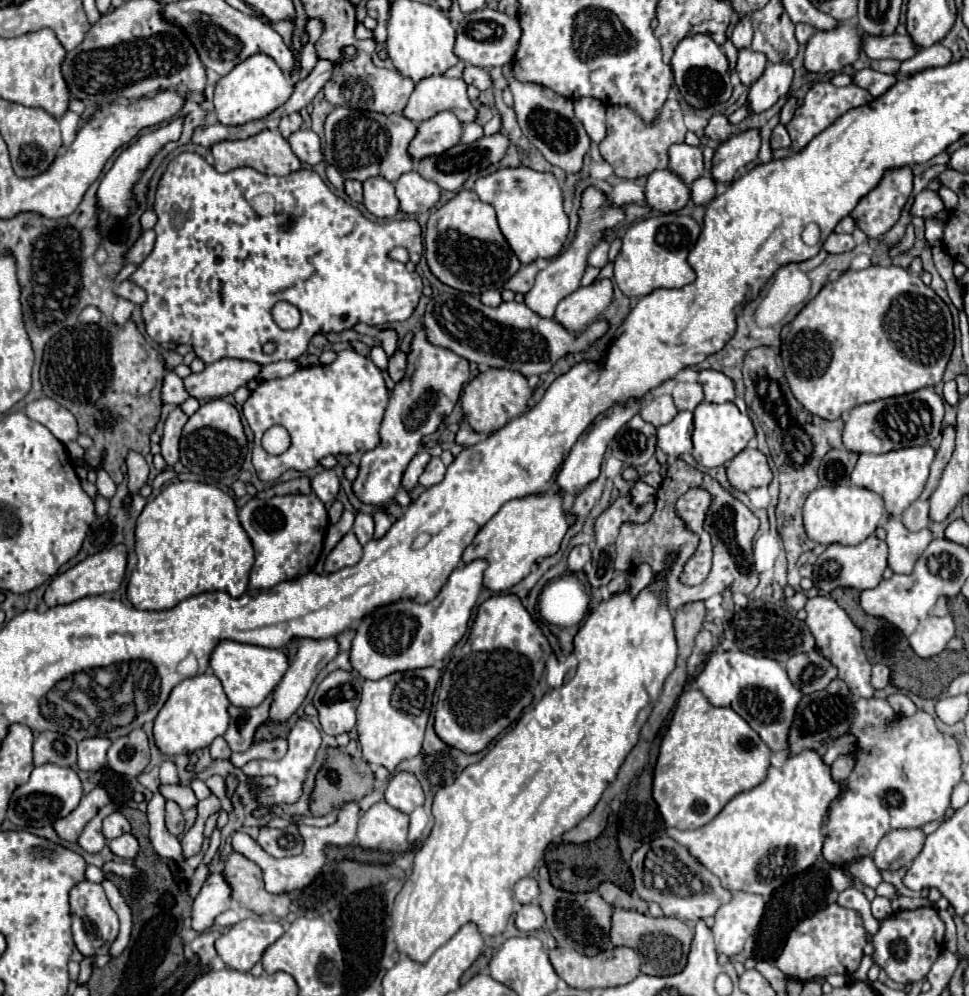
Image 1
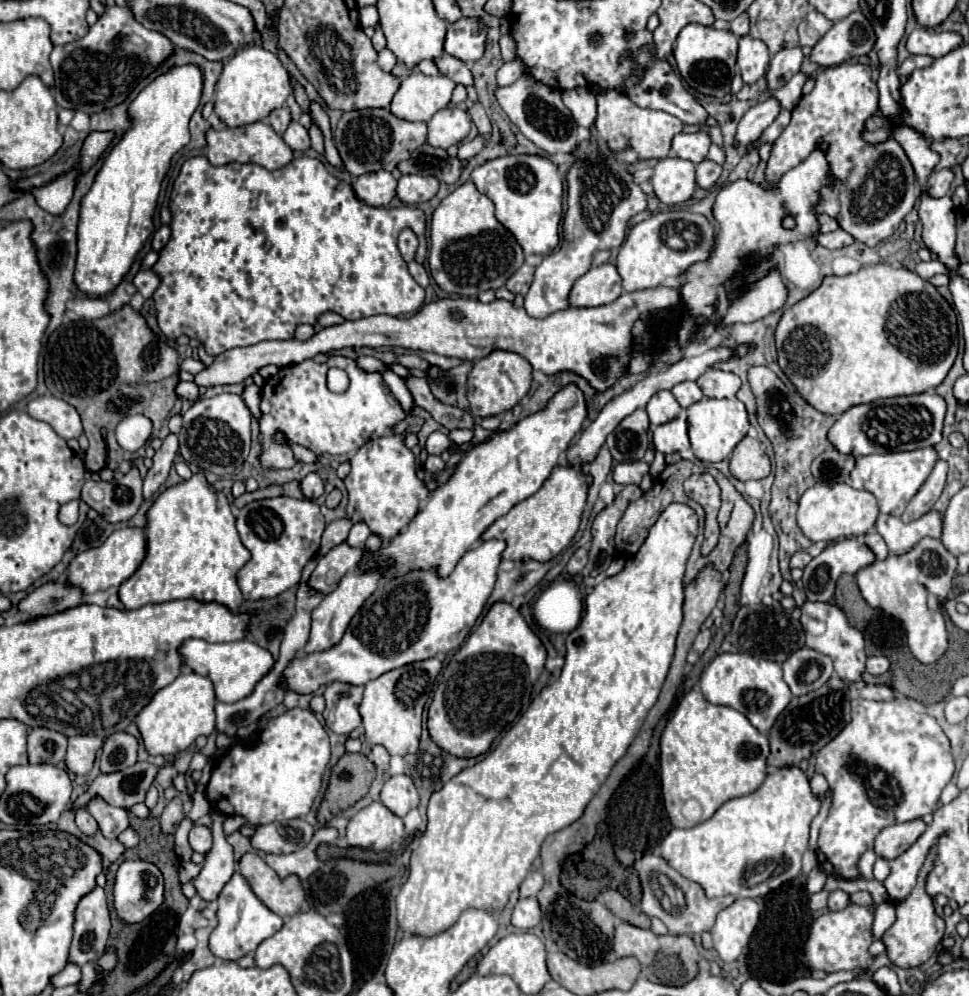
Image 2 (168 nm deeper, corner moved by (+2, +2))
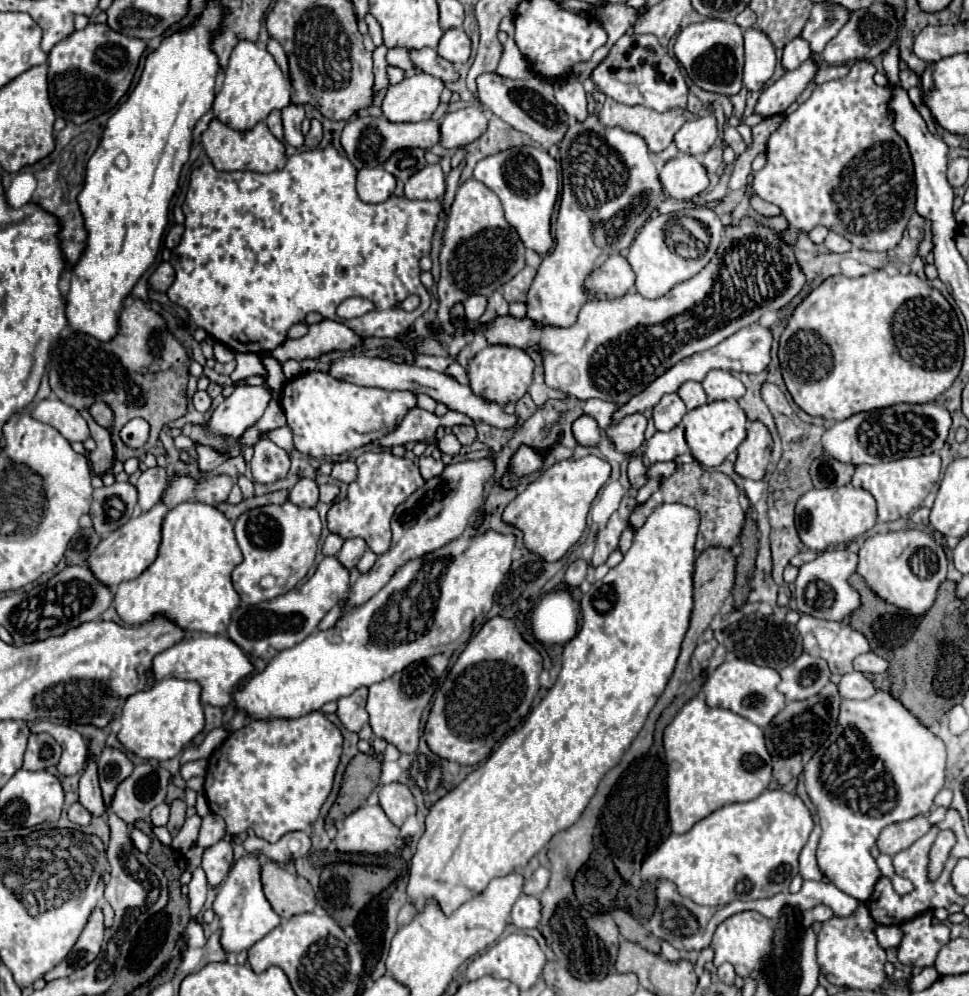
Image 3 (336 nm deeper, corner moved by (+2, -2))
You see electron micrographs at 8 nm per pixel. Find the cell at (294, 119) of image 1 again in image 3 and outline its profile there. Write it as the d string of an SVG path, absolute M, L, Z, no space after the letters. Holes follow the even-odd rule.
M272 110L272 112L268 114L268 118L266 118L266 124L268 124L270 132L272 132L278 140L282 140L282 120L280 120L280 110Z

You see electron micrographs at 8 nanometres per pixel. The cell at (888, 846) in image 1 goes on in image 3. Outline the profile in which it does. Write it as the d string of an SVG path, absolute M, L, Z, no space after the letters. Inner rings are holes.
M914 816L904 822L890 824L878 836L878 850L882 854L894 856L900 850L906 850L910 844L914 844L914 840L924 836L930 828L932 824L928 822L926 816Z

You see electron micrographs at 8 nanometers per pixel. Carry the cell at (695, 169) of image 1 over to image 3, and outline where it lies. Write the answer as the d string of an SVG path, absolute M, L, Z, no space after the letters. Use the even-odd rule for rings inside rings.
M708 110L704 114L698 114L696 120L684 122L684 126L676 132L674 142L678 150L688 152L692 156L702 156L714 146L716 138L718 138L716 116L712 110Z

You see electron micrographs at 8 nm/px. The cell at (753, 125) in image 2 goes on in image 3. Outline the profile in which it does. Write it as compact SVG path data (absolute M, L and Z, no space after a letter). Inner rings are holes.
M808 58L796 70L786 72L778 82L774 82L762 92L756 104L756 114L768 116L768 114L784 112L806 90L806 86L816 78L818 66L820 64L816 60Z

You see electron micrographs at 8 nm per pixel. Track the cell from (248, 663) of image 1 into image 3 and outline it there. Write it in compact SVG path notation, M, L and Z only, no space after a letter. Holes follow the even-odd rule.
M192 634L192 636L182 638L168 650L156 654L152 660L152 666L148 670L148 676L154 680L182 678L182 680L198 682L202 688L200 700L204 704L224 708L230 704L230 688L234 688L234 684L240 684L250 672L252 672L250 658L230 638Z

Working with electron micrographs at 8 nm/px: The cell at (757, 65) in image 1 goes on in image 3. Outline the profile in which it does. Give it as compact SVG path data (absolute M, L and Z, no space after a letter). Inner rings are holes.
M748 28L744 30L744 46L746 46L744 86L748 90L762 90L776 68L774 44L762 30Z

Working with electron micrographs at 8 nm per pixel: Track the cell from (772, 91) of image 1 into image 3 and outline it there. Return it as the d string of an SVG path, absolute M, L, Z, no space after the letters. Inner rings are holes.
M794 38L790 44L786 44L784 48L784 56L782 56L782 66L784 70L794 70L798 68L804 60L808 60L812 54L810 44L804 38Z

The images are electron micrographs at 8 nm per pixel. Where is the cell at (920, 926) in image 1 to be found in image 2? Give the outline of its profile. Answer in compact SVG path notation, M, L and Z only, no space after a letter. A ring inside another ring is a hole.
M934 852L928 856L928 862L920 872L916 888L910 892L910 896L906 900L896 904L896 922L882 936L886 954L888 954L890 962L898 968L918 968L920 964L924 964L928 958L932 958L932 954L936 952L936 948L944 936L944 920L934 912L932 898L924 890L924 874L932 868L932 858L934 858Z

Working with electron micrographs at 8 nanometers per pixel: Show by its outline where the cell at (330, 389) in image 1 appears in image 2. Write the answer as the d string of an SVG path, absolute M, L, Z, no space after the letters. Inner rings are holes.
M330 356L326 364L316 364L312 360L304 360L298 366L280 368L276 376L268 378L262 386L260 398L260 436L258 442L262 446L260 464L262 468L284 470L296 464L296 458L288 446L278 446L272 440L276 430L282 430L290 442L296 442L316 454L348 454L356 452L362 444L366 444L374 434L382 436L388 428L396 426L406 418L396 396L384 384L382 376L376 372L362 370L356 360L346 356ZM330 366L342 368L348 378L350 386L342 394L334 394L326 386L326 372ZM280 420L280 426L274 424Z

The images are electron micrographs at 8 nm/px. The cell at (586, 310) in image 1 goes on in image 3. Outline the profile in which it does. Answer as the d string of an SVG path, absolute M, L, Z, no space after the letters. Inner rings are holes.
M612 254L586 278L586 290L594 298L618 298L634 286L634 272L622 254Z

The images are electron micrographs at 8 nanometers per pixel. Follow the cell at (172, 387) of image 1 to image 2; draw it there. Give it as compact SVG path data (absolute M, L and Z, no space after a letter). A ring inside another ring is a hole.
M178 382L176 394L184 400L196 400L198 398L198 386L194 382Z

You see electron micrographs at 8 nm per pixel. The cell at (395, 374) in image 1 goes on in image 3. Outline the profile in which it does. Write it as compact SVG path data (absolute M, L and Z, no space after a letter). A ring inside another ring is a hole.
M454 426L452 430L454 430L456 438L458 438L464 446L470 446L470 444L476 440L476 428L472 428L472 426Z

